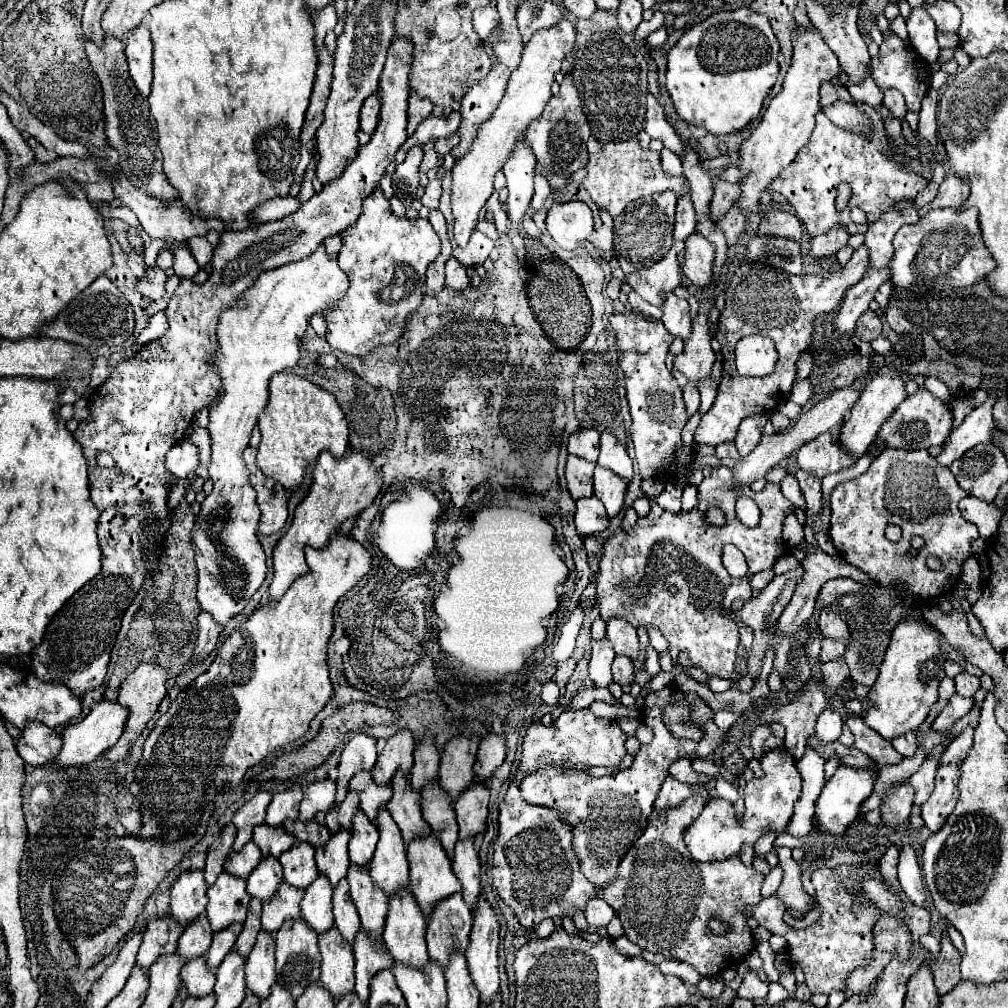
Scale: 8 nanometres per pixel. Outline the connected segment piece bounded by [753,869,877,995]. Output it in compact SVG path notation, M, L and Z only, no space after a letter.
M819 869L813 875L815 885L815 903L821 911L819 919L805 929L795 929L789 919L791 911L777 895L765 897L759 905L753 907L753 917L761 927L771 931L773 935L781 935L787 941L789 965L799 965L805 973L805 985L811 993L829 995L831 991L845 989L845 977L861 967L869 965L873 955L873 925L877 921L877 909L859 897L859 887L855 881L845 881L845 877L837 877L833 869Z

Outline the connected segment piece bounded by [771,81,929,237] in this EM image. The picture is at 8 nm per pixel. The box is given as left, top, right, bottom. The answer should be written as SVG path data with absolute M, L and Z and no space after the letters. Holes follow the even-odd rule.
M825 81L821 85L821 111L817 113L817 123L813 129L813 135L809 139L809 143L797 153L793 165L789 165L789 169L785 169L785 173L781 173L775 181L775 187L771 187L771 191L781 193L789 199L789 203L793 205L793 209L797 211L797 217L801 219L805 231L815 237L821 233L827 233L835 227L845 227L847 233L851 235L865 235L867 225L859 225L851 221L851 209L859 207L861 211L865 211L867 221L873 223L877 221L877 217L881 217L881 213L885 213L887 209L893 209L899 201L915 201L915 197L929 185L929 179L925 179L923 173L913 171L893 159L887 157L887 149L889 149L889 135L885 131L885 123L889 119L893 119L893 115L889 113L889 109L885 105L881 107L871 107L867 103L855 101L847 87L843 85L835 85L833 81ZM843 99L847 103L855 103L865 115L871 117L873 125L875 125L875 135L873 139L865 139L861 135L853 135L847 133L843 129L839 129L837 125L833 125L825 113L823 107L831 105L833 101ZM841 183L847 183L851 187L851 199L847 203L847 207L843 211L839 211L835 207L835 199L837 199L837 189Z

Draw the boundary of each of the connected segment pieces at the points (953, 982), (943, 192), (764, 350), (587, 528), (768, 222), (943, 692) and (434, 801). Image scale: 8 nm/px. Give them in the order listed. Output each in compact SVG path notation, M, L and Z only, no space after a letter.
M943 935L941 953L933 965L934 984L939 995L947 995L961 981L960 963L961 953L953 947L951 939L947 935Z
M947 175L939 185L937 197L927 207L919 209L919 217L925 217L933 209L959 209L965 203L967 193L969 193L969 185L965 185L965 181L961 181L959 177Z
M743 337L735 347L737 371L745 377L767 377L777 363L777 351L769 337Z
M595 495L589 497L589 499L577 501L575 527L577 527L577 533L581 537L601 533L601 531L605 531L609 527L609 517L607 517L601 501L597 501Z
M769 209L761 219L759 235L783 237L783 239L791 239L791 241L799 243L803 237L803 227L793 213L785 211L785 209Z
M945 677L945 679L939 683L939 701L937 701L937 705L933 707L933 713L929 713L929 721L925 721L925 725L923 725L921 729L917 729L917 733L923 731L923 729L929 729L929 725L935 721L935 717L939 715L939 711L947 705L947 701L949 701L949 697L951 697L953 693L955 693L953 679L951 679L951 677Z
M437 779L429 789L425 789L425 793L421 793L421 797L423 819L429 823L433 835L439 839L447 857L453 859L453 847L457 843L459 827L449 797L445 797L445 791L437 785Z

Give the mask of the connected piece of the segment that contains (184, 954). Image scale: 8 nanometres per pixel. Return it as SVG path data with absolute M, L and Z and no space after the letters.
M201 915L199 921L195 921L193 925L185 927L183 935L179 937L177 955L183 961L191 961L191 959L203 957L209 951L211 937L213 937L213 931L209 929L209 921L207 921L205 915Z

